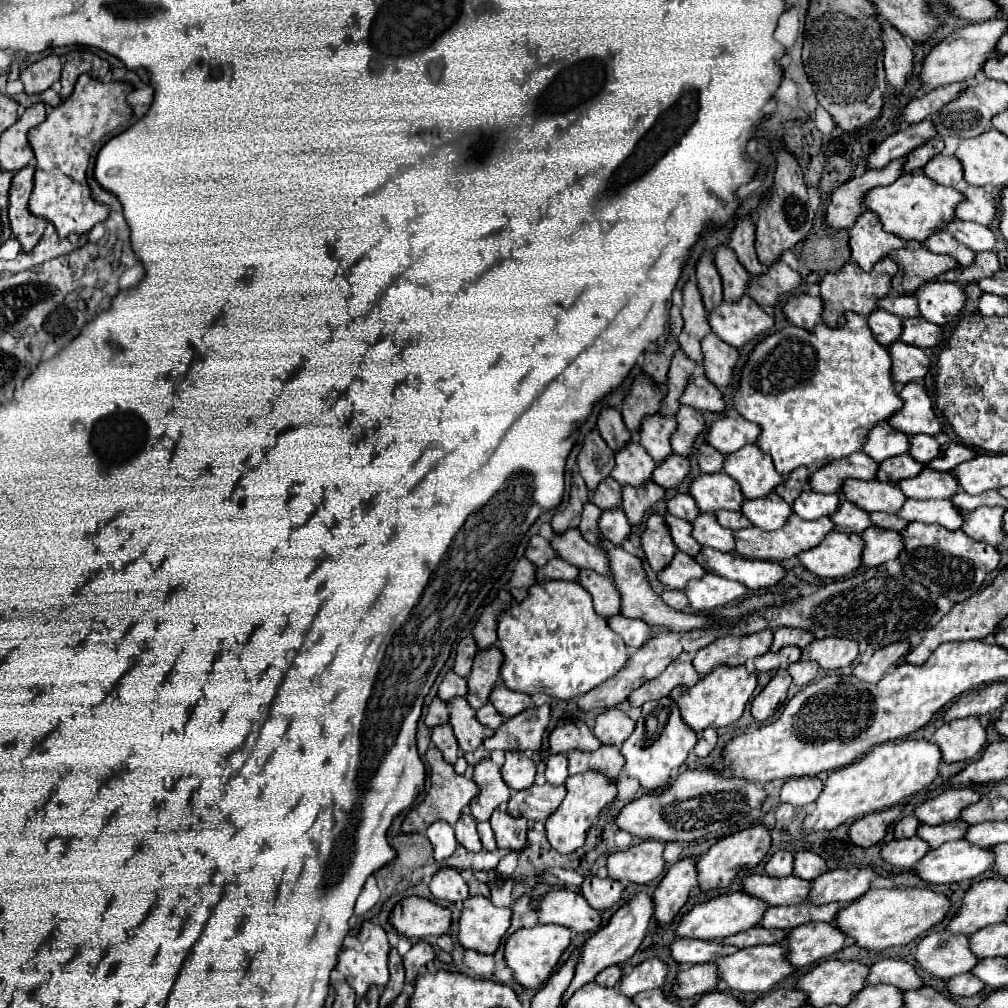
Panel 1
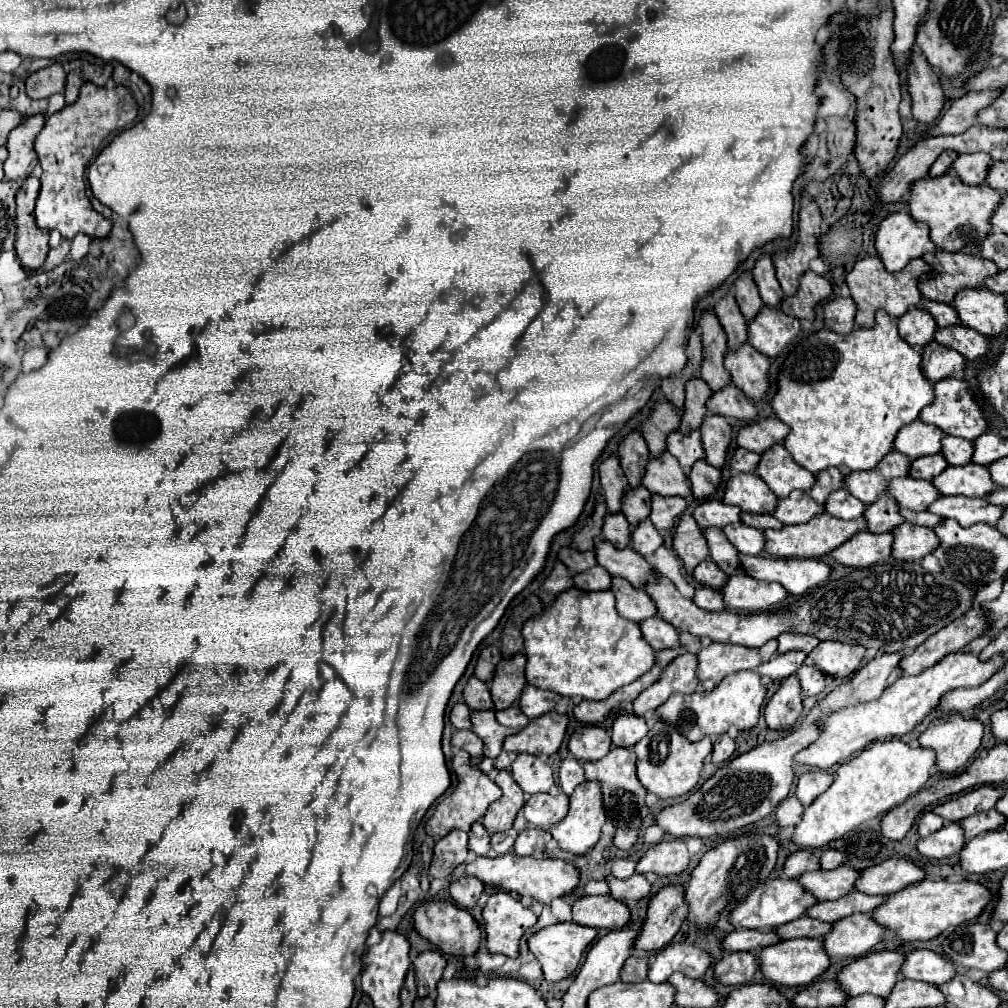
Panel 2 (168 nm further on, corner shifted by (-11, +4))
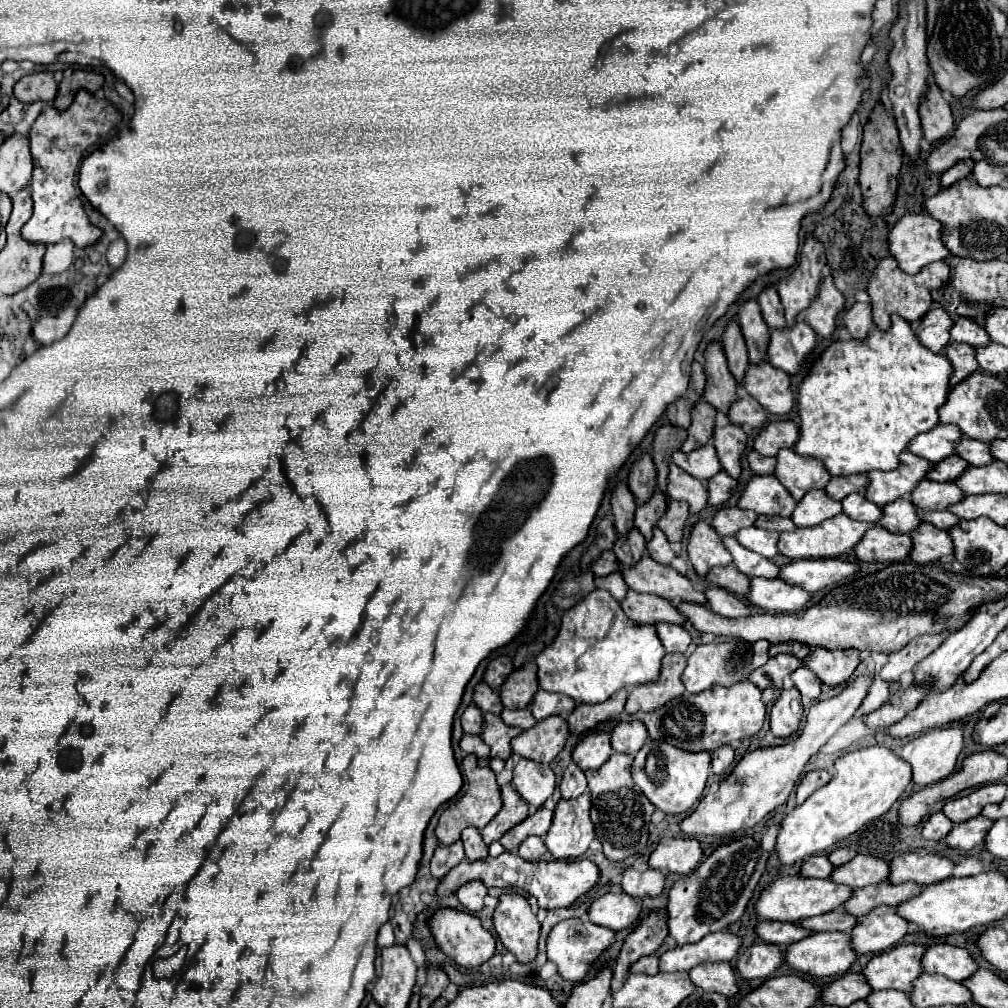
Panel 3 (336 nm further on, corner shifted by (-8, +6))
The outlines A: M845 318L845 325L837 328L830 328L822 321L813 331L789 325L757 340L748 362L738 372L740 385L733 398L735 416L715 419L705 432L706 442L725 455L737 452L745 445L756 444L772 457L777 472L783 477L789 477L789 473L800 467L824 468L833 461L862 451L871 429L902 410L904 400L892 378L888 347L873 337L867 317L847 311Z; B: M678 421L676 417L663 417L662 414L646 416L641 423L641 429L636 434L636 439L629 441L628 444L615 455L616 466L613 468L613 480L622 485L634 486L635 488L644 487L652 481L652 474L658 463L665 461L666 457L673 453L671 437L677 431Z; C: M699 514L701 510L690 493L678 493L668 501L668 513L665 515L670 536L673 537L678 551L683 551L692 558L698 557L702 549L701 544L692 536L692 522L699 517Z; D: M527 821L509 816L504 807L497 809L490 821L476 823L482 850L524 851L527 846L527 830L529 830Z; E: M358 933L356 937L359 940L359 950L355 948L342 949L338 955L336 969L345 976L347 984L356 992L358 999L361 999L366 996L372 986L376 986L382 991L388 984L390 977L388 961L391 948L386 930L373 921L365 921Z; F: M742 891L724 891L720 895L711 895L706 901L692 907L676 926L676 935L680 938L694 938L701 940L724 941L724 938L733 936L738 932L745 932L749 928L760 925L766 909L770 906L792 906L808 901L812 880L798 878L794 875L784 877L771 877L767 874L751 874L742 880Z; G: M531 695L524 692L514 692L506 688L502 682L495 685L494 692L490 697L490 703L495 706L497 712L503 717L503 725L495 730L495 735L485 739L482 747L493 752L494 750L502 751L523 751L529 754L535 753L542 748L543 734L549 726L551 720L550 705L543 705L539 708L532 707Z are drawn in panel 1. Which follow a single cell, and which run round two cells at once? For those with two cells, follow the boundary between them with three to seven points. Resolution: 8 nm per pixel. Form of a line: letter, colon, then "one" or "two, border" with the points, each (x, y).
A: two, border (735, 414), (740, 414), (754, 421), (759, 426), (760, 434), (756, 439), (756, 443)
B: two, border (635, 439), (646, 451), (658, 462)
C: two, border (668, 513), (681, 517), (691, 523)
D: two, border (490, 821), (490, 828), (494, 836), (496, 848)
E: one
F: two, border (742, 891), (755, 895), (770, 905)
G: two, border (532, 707), (518, 713), (504, 719)

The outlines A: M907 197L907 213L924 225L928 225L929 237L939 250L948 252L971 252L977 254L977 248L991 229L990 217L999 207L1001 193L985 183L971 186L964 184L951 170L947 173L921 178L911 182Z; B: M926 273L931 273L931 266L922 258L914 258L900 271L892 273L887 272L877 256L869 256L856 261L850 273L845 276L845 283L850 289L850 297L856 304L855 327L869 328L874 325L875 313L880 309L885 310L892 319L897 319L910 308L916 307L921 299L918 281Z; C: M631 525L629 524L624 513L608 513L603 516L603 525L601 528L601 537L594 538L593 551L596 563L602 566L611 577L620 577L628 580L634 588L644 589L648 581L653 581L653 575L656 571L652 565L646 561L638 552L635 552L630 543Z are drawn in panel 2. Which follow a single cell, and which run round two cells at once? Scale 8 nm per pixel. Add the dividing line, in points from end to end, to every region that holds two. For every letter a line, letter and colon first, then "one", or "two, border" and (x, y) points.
A: one
B: one
C: two, border (601, 537), (618, 548), (630, 545)

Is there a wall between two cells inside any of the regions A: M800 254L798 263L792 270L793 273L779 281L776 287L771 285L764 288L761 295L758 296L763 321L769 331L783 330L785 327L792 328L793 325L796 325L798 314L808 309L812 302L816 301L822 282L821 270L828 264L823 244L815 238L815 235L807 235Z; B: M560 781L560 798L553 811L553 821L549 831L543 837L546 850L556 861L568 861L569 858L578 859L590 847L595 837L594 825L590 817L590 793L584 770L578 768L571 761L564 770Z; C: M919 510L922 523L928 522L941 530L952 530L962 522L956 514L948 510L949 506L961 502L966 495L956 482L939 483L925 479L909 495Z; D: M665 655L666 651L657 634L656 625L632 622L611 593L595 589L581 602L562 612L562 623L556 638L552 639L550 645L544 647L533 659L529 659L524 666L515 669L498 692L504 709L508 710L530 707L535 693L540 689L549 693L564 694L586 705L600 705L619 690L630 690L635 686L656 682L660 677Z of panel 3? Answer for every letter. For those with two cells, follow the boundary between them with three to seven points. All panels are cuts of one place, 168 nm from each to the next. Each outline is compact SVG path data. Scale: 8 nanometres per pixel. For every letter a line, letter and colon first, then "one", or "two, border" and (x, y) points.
A: two, border (776, 287), (782, 307), (786, 326)
B: two, border (587, 793), (583, 792), (574, 798), (560, 798)
C: two, border (947, 509), (926, 508), (920, 510)
D: two, border (533, 659), (537, 666), (536, 676), (540, 688)

